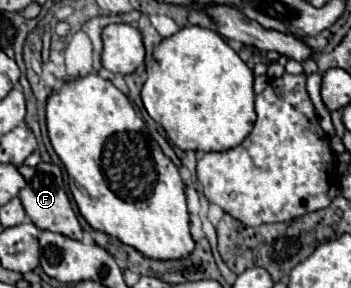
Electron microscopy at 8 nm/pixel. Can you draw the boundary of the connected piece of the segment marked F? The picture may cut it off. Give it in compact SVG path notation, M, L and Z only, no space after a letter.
M40 162L36 168L28 168L28 166L20 166L20 172L26 178L26 186L24 190L20 190L20 200L22 206L26 210L26 214L30 216L30 220L42 228L42 230L50 230L50 232L60 232L68 238L74 240L82 240L82 226L72 210L72 204L68 200L66 188L64 188L64 178L62 178L62 170L54 164L46 164Z

